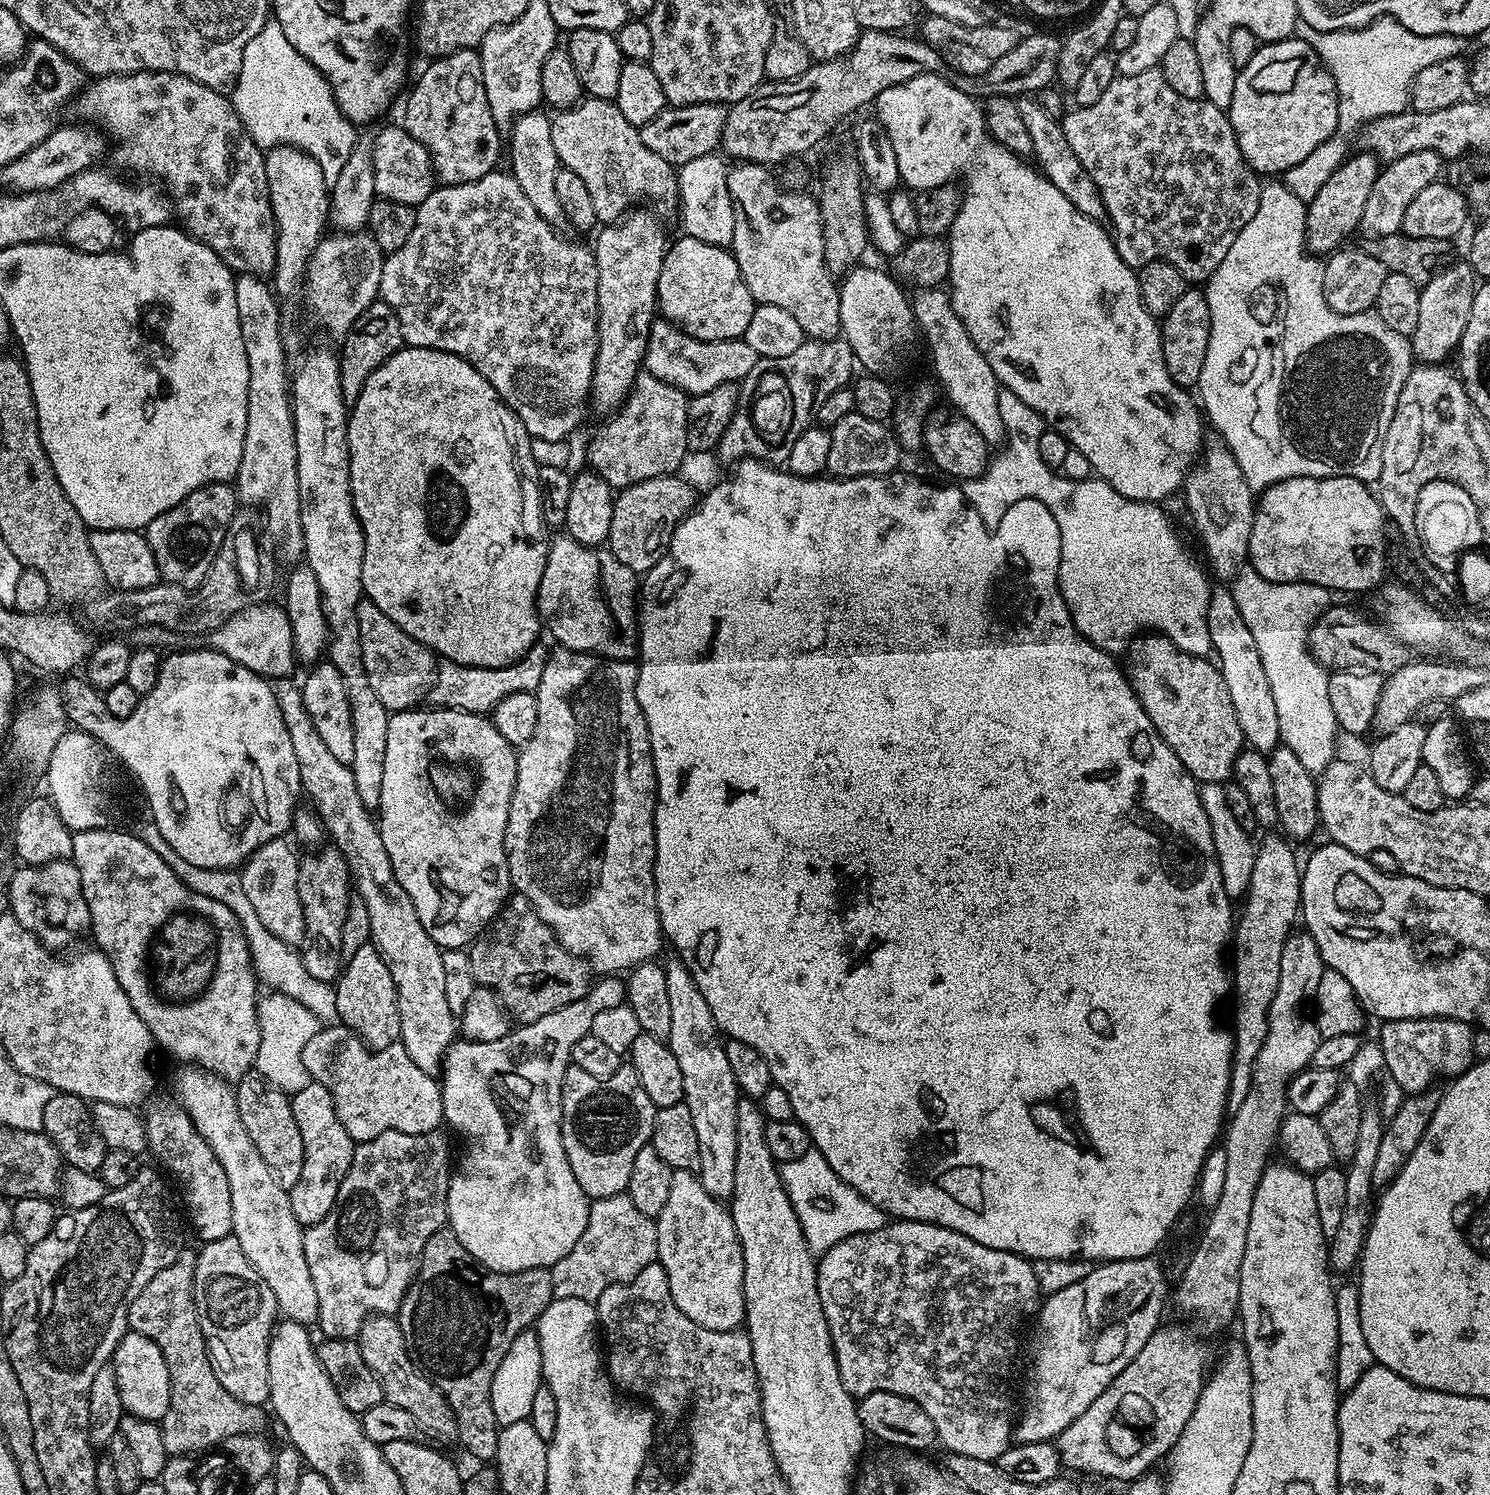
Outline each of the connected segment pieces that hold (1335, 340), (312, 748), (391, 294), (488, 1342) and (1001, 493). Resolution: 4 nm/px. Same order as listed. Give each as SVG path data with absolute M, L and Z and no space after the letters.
M1272 178L1269 180L1272 180L1269 184L1267 181L1260 185L1260 201L1258 202L1258 210L1254 214L1254 218L1250 218L1250 222L1246 222L1246 226L1242 226L1242 230L1234 238L1234 246L1230 246L1230 250L1226 250L1226 258L1222 258L1222 266L1218 266L1218 270L1214 270L1214 274L1206 282L1206 295L1208 305L1210 306L1210 326L1208 327L1210 330L1210 342L1206 346L1206 362L1202 365L1202 378L1198 385L1198 400L1202 405L1203 415L1211 427L1212 424L1216 427L1215 435L1224 441L1224 444L1230 450L1230 454L1234 454L1234 462L1238 464L1238 470L1242 470L1242 478L1246 478L1246 482L1252 487L1253 493L1259 494L1264 489L1274 486L1278 482L1289 480L1290 478L1302 478L1303 476L1313 476L1314 478L1322 478L1323 476L1353 476L1354 479L1365 482L1379 481L1382 474L1382 466L1384 465L1382 462L1382 450L1384 449L1386 430L1390 426L1390 418L1398 406L1398 394L1402 394L1402 386L1406 386L1406 378L1414 367L1412 341L1409 337L1398 334L1398 330L1390 330L1390 326L1386 326L1386 322L1382 322L1382 318L1376 315L1375 311L1369 310L1367 312L1359 312L1358 314L1338 314L1334 310L1330 310L1330 306L1326 302L1326 294L1324 293L1321 257L1308 251L1308 239L1306 238L1307 207L1298 198L1294 198L1294 194L1279 179Z
M284 677L274 682L273 688L290 733L294 754L298 758L303 795L312 799L311 807L323 820L331 843L344 855L349 877L354 881L355 895L361 896L366 902L366 910L370 910L371 943L375 944L380 957L387 962L398 994L399 1043L404 1045L406 1054L414 1058L420 1069L439 1077L444 1053L458 1036L457 1013L452 1012L450 1002L446 1002L446 970L442 970L442 950L434 938L426 934L422 922L418 922L418 910L414 910L410 894L402 890L402 882L398 882L394 866L390 866L390 854L386 854L386 846L382 846L380 825L373 813L362 806L351 767L338 762L338 758L334 758L334 754L330 754L330 749L322 743L310 714L306 714L301 687L293 682L291 677Z
M494 170L474 182L433 187L431 194L416 208L416 225L414 230L410 230L410 238L406 238L406 243L398 250L387 253L379 299L390 305L394 314L398 314L407 347L442 350L470 362L470 366L474 366L478 374L482 374L482 378L486 378L486 382L494 386L496 393L524 423L524 428L532 439L548 439L550 443L567 441L568 435L584 420L584 404L586 408L592 390L592 375L598 350L598 266L591 247L583 248L580 244L563 240L561 233L547 224L538 210L534 210L534 206L530 206L526 194L522 194L522 186L518 186L514 177L507 171L500 171Z
M447 1226L436 1232L422 1250L416 1277L412 1279L398 1313L400 1329L408 1353L420 1371L434 1386L438 1386L438 1390L442 1390L450 1410L454 1410L458 1444L470 1455L477 1456L480 1462L495 1461L501 1429L494 1418L494 1406L490 1406L490 1382L494 1382L494 1374L506 1350L510 1350L510 1342L514 1342L520 1332L529 1331L535 1325L542 1310L550 1306L553 1298L554 1286L549 1269L535 1268L521 1272L490 1270L470 1255L466 1246L458 1242L452 1229Z
M1001 387L998 394L998 411L1002 413L1002 426L1004 427L1004 435L1006 443L999 449L1000 452L991 457L988 462L988 471L986 473L986 481L988 480L988 488L976 488L980 486L968 486L964 488L964 497L968 499L968 503L972 505L974 510L978 510L978 514L982 518L982 522L988 528L996 528L998 522L1002 522L1002 514L1006 514L1006 510L1010 506L1014 506L1014 502L1022 502L1022 498L1034 498L1038 502L1042 502L1042 506L1046 506L1046 510L1050 510L1050 514L1054 514L1054 522L1058 522L1058 530L1062 534L1062 554L1060 555L1060 593L1066 602L1066 606L1072 612L1072 621L1074 626L1079 628L1080 633L1093 644L1106 646L1107 651L1113 654L1119 654L1120 651L1129 647L1133 638L1139 637L1145 630L1151 630L1153 633L1168 637L1170 642L1174 642L1174 646L1180 652L1185 652L1191 656L1207 657L1213 651L1210 631L1207 630L1207 606L1214 601L1212 588L1208 585L1210 576L1202 567L1201 561L1188 553L1186 545L1180 541L1180 536L1176 533L1174 525L1168 521L1168 516L1163 512L1161 505L1156 502L1145 502L1143 500L1131 500L1122 494L1118 494L1118 490L1114 490L1107 482L1099 478L1091 478L1092 480L1071 480L1068 476L1060 476L1057 469L1045 468L1038 456L1038 438L1046 430L1046 421L1043 416L1039 416L1034 409L1026 406L1026 402L1022 402L1022 398L1018 398L1018 394L1014 394L1008 388Z

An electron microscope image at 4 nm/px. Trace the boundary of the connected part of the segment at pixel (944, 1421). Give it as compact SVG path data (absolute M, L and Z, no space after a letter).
M893 1219L878 1230L846 1238L834 1245L829 1252L823 1253L816 1266L816 1277L818 1298L822 1298L822 1310L826 1314L832 1348L836 1351L838 1374L842 1378L842 1386L846 1386L848 1393L854 1398L875 1392L902 1394L918 1402L918 1406L922 1406L922 1410L930 1414L937 1441L941 1445L945 1444L952 1456L996 1462L1014 1440L1014 1412L1012 1416L1012 1400L1008 1397L1008 1375L1012 1372L1012 1359L1016 1356L1016 1335L1027 1320L1029 1323L1035 1317L1042 1303L1040 1283L1033 1261L1025 1260L1024 1257L1012 1252L982 1246L982 1242L966 1238L966 1234L958 1234L937 1224Z

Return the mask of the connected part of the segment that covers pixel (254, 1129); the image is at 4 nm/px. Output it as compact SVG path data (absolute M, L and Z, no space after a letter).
M257 1074L243 1076L235 1085L235 1089L238 1114L242 1114L242 1126L246 1126L246 1134L250 1134L254 1150L262 1154L262 1162L270 1166L278 1186L292 1188L294 1182L298 1182L299 1176L302 1175L304 1147L302 1130L298 1130L298 1122L294 1122L290 1096Z

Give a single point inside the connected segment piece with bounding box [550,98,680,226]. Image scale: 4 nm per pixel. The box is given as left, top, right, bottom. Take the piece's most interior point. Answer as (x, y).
(592, 138)

